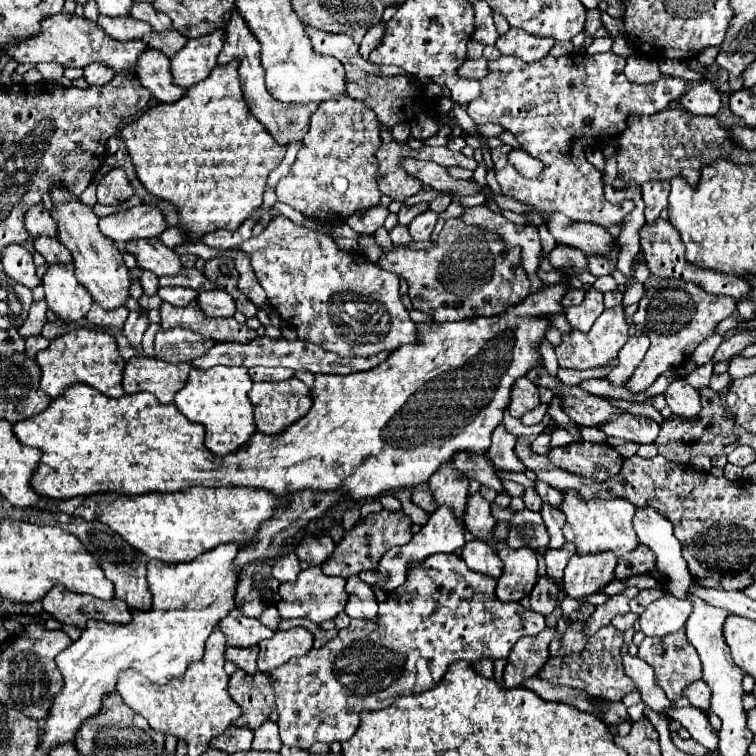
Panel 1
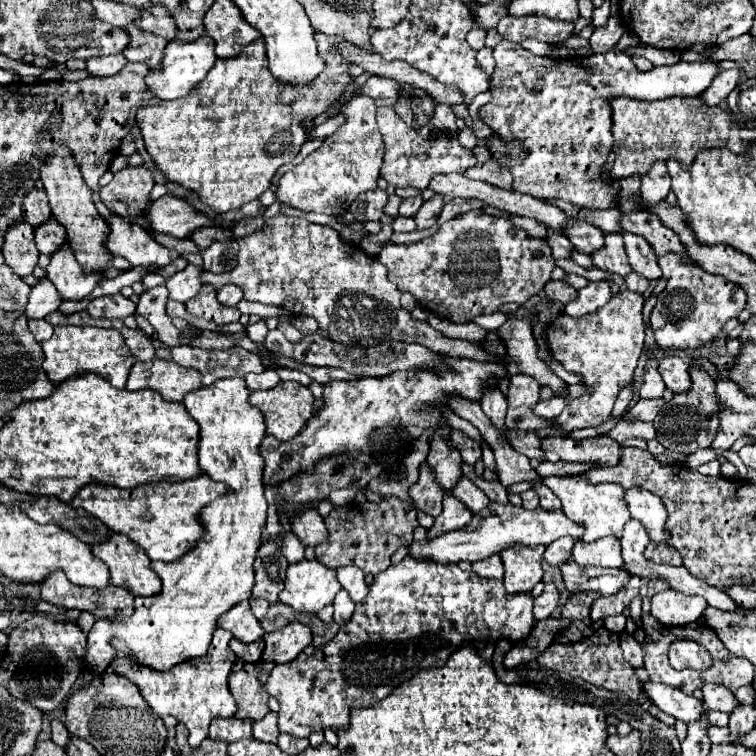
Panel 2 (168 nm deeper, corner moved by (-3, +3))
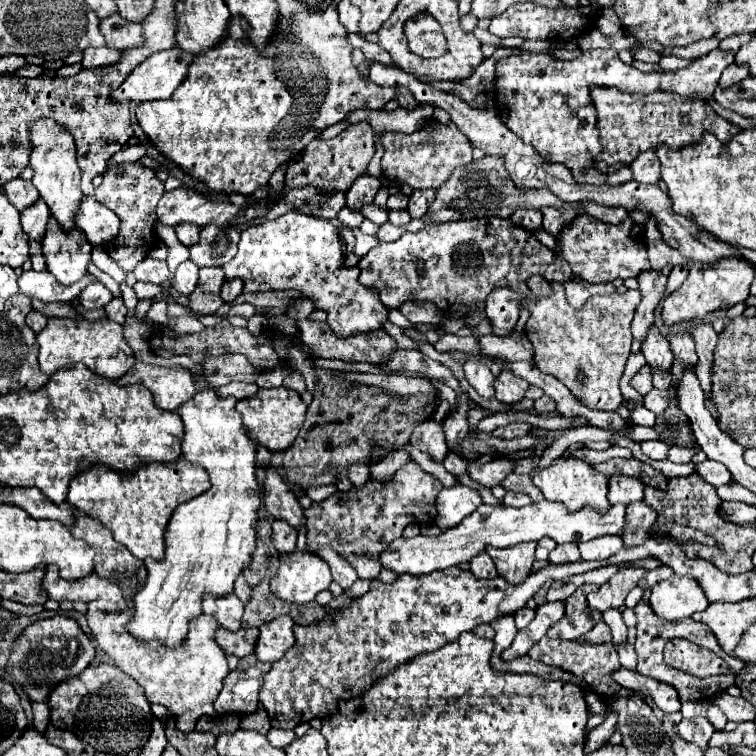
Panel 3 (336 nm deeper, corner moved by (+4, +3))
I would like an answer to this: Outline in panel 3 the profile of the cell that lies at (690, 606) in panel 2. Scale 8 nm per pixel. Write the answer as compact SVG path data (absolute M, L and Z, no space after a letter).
M672 574L668 580L658 582L652 588L650 606L656 616L664 620L684 620L694 612L702 612L708 608L708 600L704 590L690 576Z

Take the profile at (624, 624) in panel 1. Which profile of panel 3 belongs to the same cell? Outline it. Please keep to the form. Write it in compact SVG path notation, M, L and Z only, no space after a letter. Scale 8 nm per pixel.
M598 622L590 632L586 632L586 634L584 634L584 638L586 638L586 640L590 640L590 642L610 642L610 640L612 640L612 634L610 634L608 624Z

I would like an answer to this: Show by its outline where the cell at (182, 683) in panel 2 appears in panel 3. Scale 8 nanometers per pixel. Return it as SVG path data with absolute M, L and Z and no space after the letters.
M122 588L124 596L130 602L130 612L126 614L106 614L96 608L96 604L88 604L88 626L92 630L94 640L102 648L102 652L112 660L116 668L132 676L144 690L150 704L162 704L176 716L176 726L180 732L188 734L194 730L200 716L216 716L214 700L220 694L222 680L228 676L230 668L226 662L224 650L216 644L214 634L218 624L212 616L198 616L192 620L192 628L184 648L176 652L168 652L168 648L148 648L148 644L136 644L126 630L126 622L132 618L132 588Z

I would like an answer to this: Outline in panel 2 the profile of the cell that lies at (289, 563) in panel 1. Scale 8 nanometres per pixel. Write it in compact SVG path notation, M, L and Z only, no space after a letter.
M285 532L283 534L283 546L281 546L285 558L289 564L295 564L299 560L303 560L303 554L305 554L305 546L303 542L293 534L293 532Z

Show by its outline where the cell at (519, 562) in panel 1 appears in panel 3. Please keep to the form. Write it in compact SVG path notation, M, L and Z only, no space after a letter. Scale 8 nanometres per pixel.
M518 544L512 548L504 548L504 550L488 548L488 554L494 560L498 574L508 584L522 584L532 572L534 548L536 544Z

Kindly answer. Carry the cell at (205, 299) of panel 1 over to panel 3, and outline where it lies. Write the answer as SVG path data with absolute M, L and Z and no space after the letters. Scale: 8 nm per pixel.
M240 278L226 280L226 282L224 282L224 286L222 286L222 292L220 292L220 296L222 296L222 300L224 300L224 302L232 302L232 300L236 300L240 294L242 294Z

